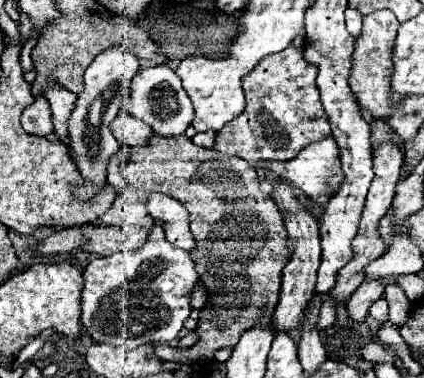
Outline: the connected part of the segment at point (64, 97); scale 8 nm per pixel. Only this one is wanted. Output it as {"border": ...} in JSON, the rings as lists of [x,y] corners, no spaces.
{"border":[[[47,85],[45,87],[45,97],[51,103],[53,111],[53,123],[55,123],[55,135],[69,147],[69,131],[67,131],[67,121],[71,117],[71,111],[75,107],[77,95],[71,91],[59,87],[59,85]]]}

